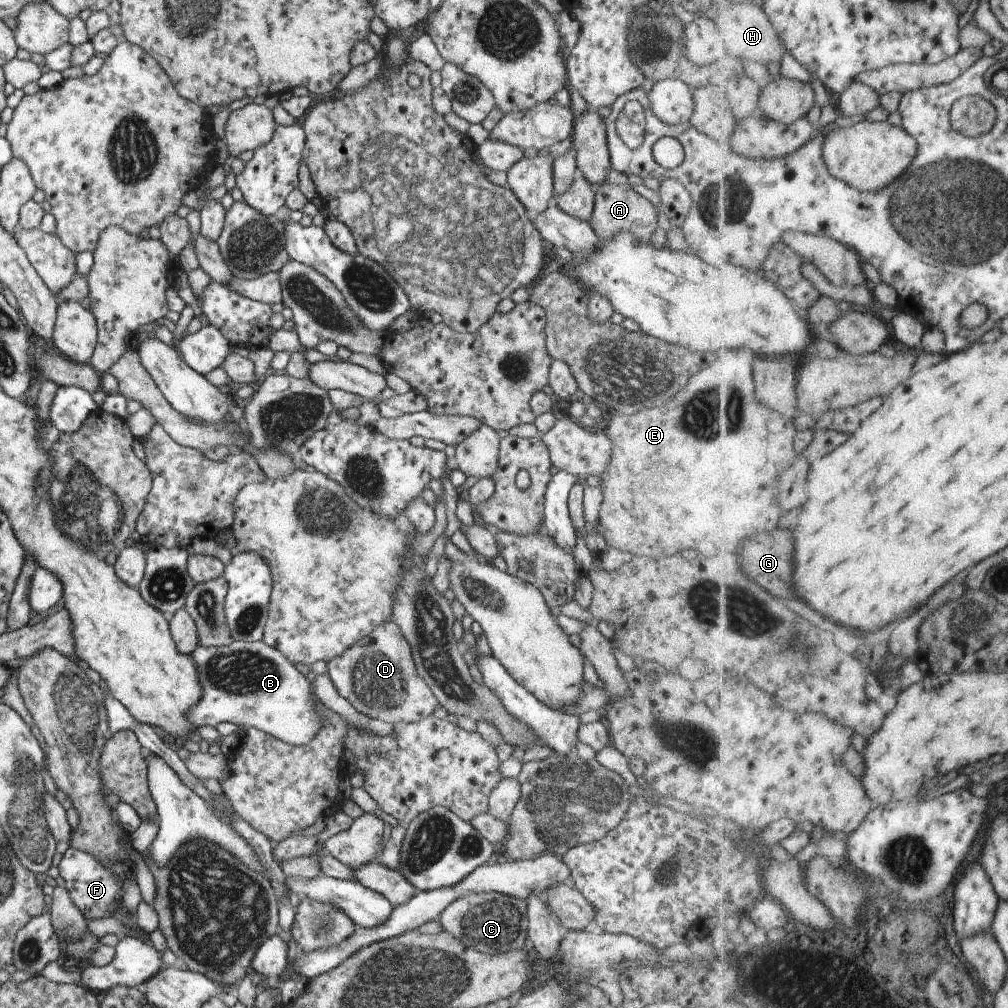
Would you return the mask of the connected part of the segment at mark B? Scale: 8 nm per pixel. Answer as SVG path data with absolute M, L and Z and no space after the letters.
M231 641L222 647L197 646L190 654L196 678L201 690L200 699L186 710L184 720L193 727L209 726L227 722L241 724L244 728L261 730L273 738L291 745L306 744L318 732L321 724L314 714L313 688L295 668L277 651L262 641Z

